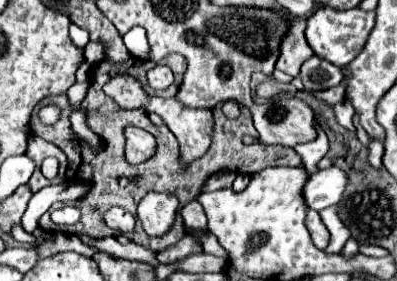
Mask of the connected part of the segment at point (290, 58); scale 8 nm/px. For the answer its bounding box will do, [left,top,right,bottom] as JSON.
[276,19,314,77]

